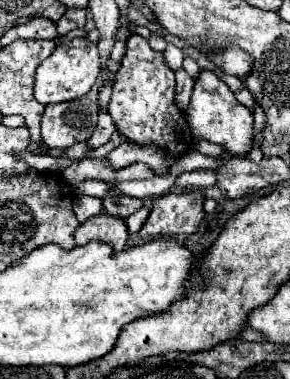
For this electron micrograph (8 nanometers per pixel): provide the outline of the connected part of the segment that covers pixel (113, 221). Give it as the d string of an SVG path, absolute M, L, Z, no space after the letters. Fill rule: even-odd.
M98 214L88 218L84 224L80 224L80 228L76 230L76 244L88 244L92 240L102 240L102 242L110 242L114 246L116 252L126 248L126 240L128 240L128 228L124 224L122 218L110 216L110 214Z

